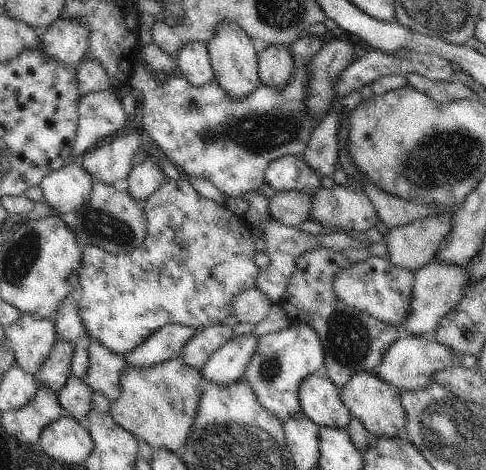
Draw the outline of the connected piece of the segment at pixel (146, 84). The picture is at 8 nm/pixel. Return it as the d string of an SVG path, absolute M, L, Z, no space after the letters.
M305 58L295 59L294 73L284 87L262 82L253 93L240 99L229 96L214 78L206 85L196 87L183 75L174 73L168 82L159 86L145 66L133 67L128 84L140 95L139 110L143 113L145 136L159 145L182 174L186 178L200 177L211 181L226 198L242 198L243 193L259 189L271 162L285 155L299 156L306 149L315 128L314 114L308 109L308 84L312 78L308 62Z

